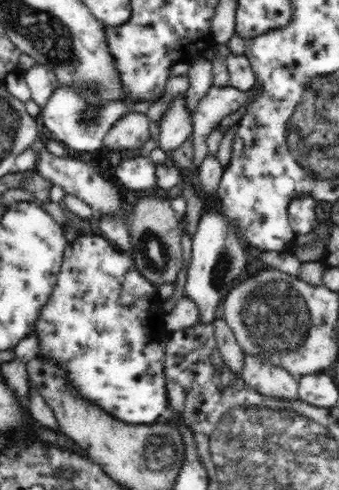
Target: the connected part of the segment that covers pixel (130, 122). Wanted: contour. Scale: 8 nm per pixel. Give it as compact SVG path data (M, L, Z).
M129 112L109 129L103 147L112 151L141 148L150 137L149 121L146 114Z

